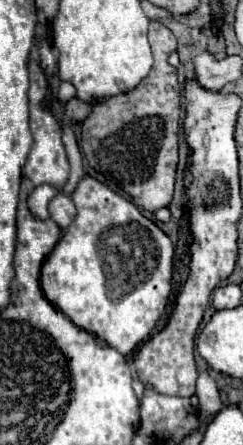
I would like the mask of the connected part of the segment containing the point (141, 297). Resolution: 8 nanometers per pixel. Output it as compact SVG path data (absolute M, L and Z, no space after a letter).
M85 174L71 194L77 208L75 222L63 232L57 248L47 256L41 268L41 288L51 304L55 304L73 324L85 328L109 346L117 348L124 356L151 334L161 310L167 304L171 292L171 268L173 268L173 244L169 236L145 218L139 208L113 192L93 176Z

